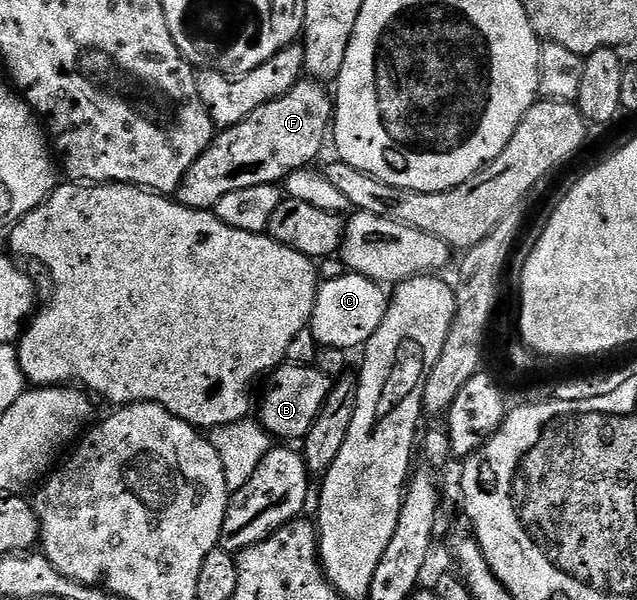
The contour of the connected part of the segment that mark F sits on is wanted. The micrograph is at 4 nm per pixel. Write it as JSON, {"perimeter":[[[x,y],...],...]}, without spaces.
{"perimeter":[[[303,78],[283,98],[275,102],[267,102],[267,106],[259,106],[251,118],[243,118],[239,126],[220,129],[214,135],[211,146],[199,156],[195,166],[187,170],[183,182],[178,186],[175,199],[178,204],[188,208],[204,208],[211,210],[224,198],[235,190],[243,190],[247,186],[263,186],[264,184],[280,185],[300,168],[310,167],[313,159],[327,148],[327,137],[331,132],[331,125],[335,115],[335,100],[324,83],[312,78]]]}

